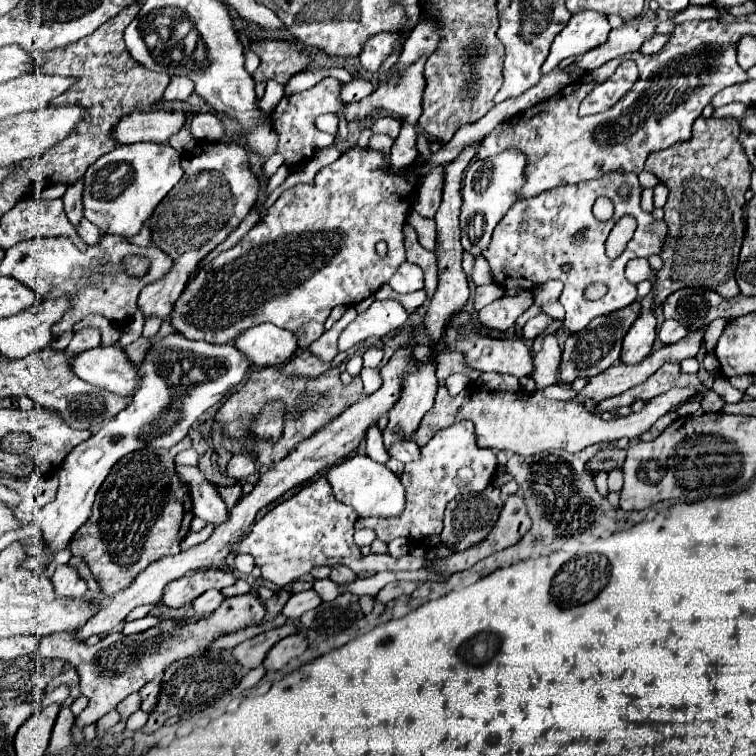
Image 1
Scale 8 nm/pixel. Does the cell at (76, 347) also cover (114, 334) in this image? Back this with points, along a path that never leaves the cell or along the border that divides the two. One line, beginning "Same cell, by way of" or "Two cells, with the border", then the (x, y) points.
Two cells, with the border (75, 333), (86, 329), (98, 329), (101, 333), (102, 346)

